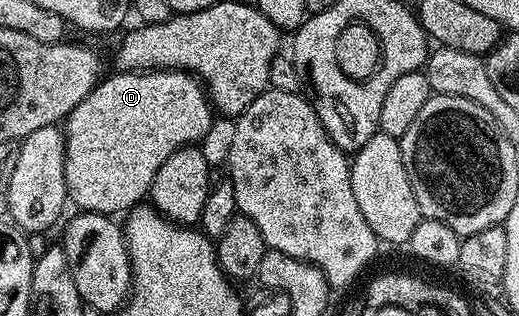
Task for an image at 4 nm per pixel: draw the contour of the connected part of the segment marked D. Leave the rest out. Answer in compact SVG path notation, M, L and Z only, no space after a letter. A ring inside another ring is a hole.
M147 70L145 72L119 72L99 79L98 85L64 121L66 153L64 154L64 178L66 194L71 205L83 212L99 212L113 217L114 212L129 213L147 199L156 170L168 162L177 150L197 145L210 132L214 124L215 109L210 97L197 76L181 70Z

